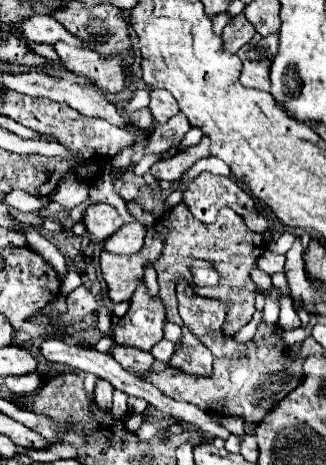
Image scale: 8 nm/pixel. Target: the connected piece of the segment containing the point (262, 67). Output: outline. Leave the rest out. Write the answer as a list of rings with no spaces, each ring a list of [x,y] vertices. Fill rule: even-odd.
[[[277,34],[261,38],[257,44],[245,44],[237,56],[243,62],[239,82],[247,88],[269,90],[269,66],[277,52]]]

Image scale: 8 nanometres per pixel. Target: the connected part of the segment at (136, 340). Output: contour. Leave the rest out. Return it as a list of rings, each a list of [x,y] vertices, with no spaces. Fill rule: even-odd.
[[[143,282],[131,296],[127,314],[117,322],[113,338],[117,344],[129,344],[139,350],[151,352],[151,348],[163,338],[163,324],[163,302],[159,300],[159,296],[151,296]]]

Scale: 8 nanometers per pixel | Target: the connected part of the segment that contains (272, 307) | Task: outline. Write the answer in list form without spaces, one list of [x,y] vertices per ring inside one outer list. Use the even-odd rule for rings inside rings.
[[[266,299],[263,309],[263,320],[267,325],[273,325],[278,321],[280,306],[275,301]]]

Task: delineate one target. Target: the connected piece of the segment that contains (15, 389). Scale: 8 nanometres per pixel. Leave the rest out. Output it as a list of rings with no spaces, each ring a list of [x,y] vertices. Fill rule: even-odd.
[[[27,374],[27,376],[13,376],[13,378],[5,378],[5,384],[9,388],[9,392],[17,394],[17,396],[31,396],[37,392],[37,386],[41,386],[41,378],[37,378],[37,374]]]

